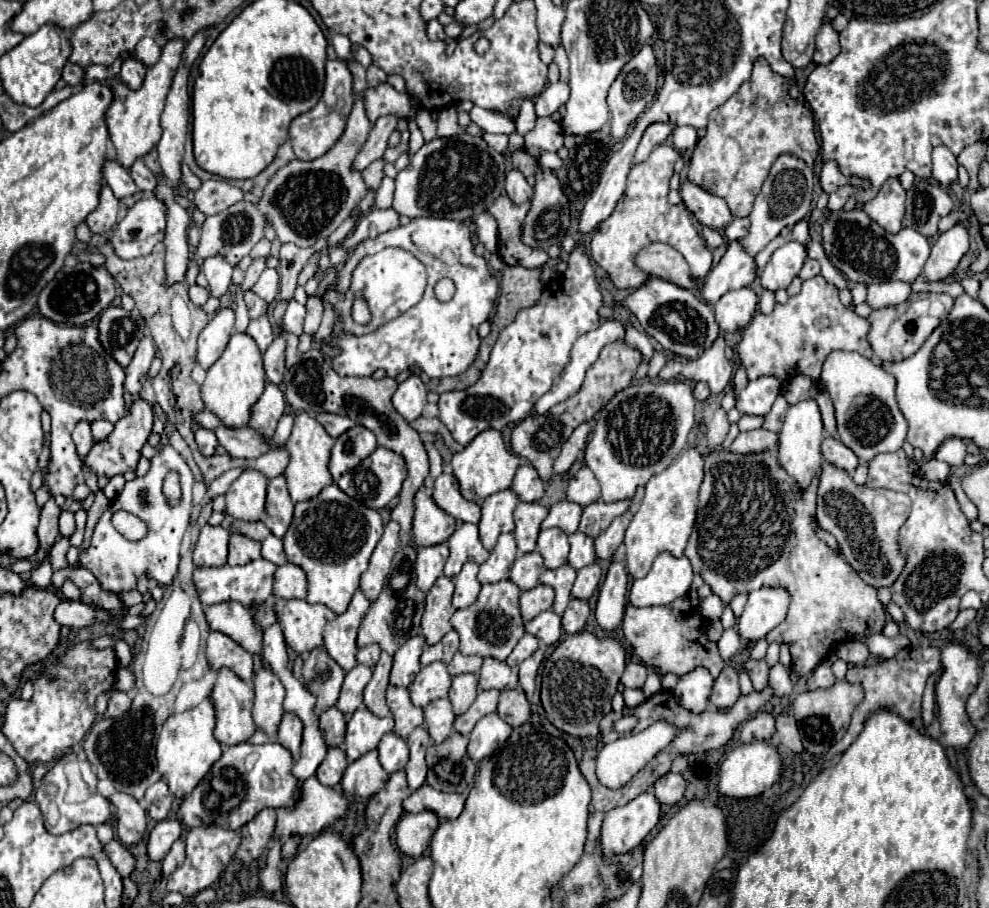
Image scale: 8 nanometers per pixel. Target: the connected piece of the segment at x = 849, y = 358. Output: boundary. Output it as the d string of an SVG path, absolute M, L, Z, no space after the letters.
M831 352L823 366L821 382L835 404L839 440L847 444L859 460L869 462L881 452L895 452L907 436L907 420L895 402L895 376L879 362L859 352Z

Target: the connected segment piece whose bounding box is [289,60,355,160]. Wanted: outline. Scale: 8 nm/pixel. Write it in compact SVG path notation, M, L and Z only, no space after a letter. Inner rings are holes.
M327 60L327 80L321 100L309 112L297 116L289 128L289 140L299 160L315 160L323 156L343 134L347 116L353 108L353 92L351 92L351 70L345 60Z

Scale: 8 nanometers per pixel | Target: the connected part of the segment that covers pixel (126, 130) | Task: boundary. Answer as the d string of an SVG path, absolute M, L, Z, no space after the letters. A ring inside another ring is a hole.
M183 40L167 42L167 46L161 52L159 62L147 70L145 82L139 90L129 90L121 82L111 86L115 98L113 98L107 114L105 114L105 120L107 120L109 136L111 136L111 142L113 142L113 148L115 148L115 160L125 170L129 170L135 164L135 160L149 154L151 148L155 148L157 142L159 142L159 136L161 136L159 118L161 118L161 112L163 112L163 106L165 106L167 92L171 88L171 80L175 76L177 66L179 66L183 46L185 46Z

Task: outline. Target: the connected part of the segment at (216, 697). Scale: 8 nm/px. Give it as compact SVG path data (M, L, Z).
M229 668L217 670L209 698L215 708L215 738L223 748L245 742L257 730L251 718L253 686L235 676L235 672Z

